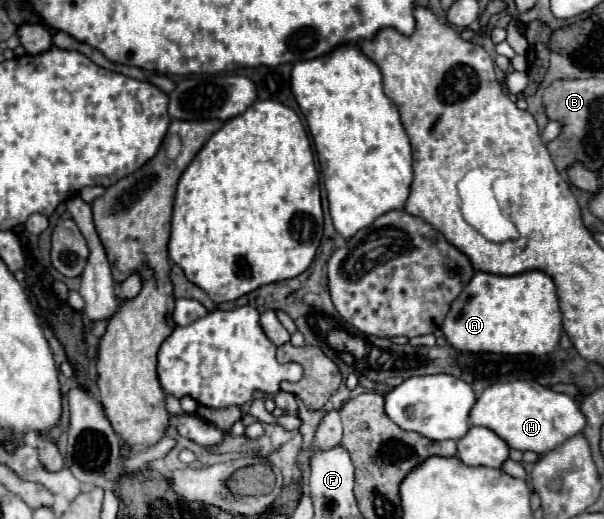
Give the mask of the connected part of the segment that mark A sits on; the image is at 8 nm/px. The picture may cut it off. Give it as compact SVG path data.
M527 271L513 277L475 273L451 305L441 331L449 345L463 353L553 353L563 331L563 313L557 301L557 287L543 271Z

